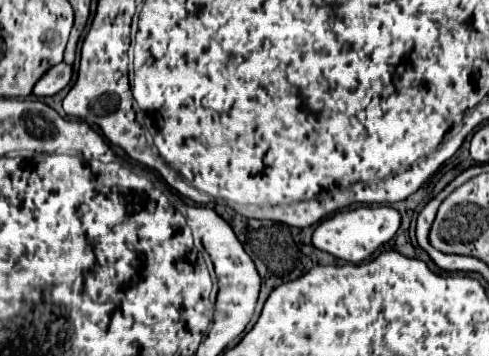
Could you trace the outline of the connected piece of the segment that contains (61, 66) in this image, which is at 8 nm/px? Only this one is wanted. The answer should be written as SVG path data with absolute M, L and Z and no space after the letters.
M58 63L40 77L40 81L32 89L32 95L36 95L36 97L56 95L70 83L70 77L72 77L72 67L66 63Z

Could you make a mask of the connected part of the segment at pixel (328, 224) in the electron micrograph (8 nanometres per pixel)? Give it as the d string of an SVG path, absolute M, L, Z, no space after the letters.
M376 205L376 207L348 209L324 219L312 233L312 245L338 259L360 263L368 259L374 251L378 251L384 243L388 243L396 235L398 227L400 227L400 213L394 207Z

